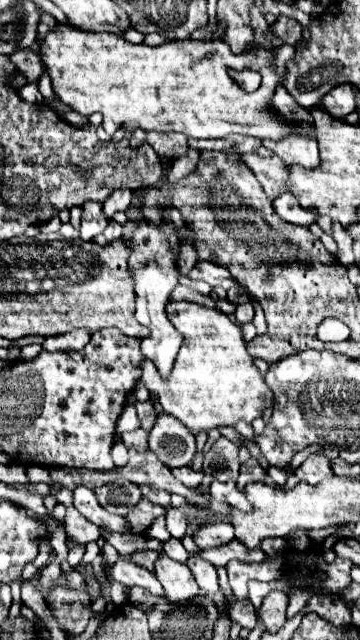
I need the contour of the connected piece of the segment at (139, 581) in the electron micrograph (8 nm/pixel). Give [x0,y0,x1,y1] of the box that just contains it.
[107,557,165,597]

